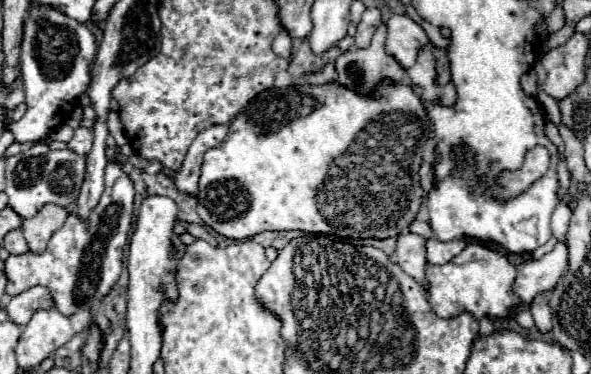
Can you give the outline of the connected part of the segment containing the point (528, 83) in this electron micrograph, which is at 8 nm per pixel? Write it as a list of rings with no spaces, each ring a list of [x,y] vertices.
[[[530,70],[520,78],[520,86],[528,96],[536,96],[536,72]]]

